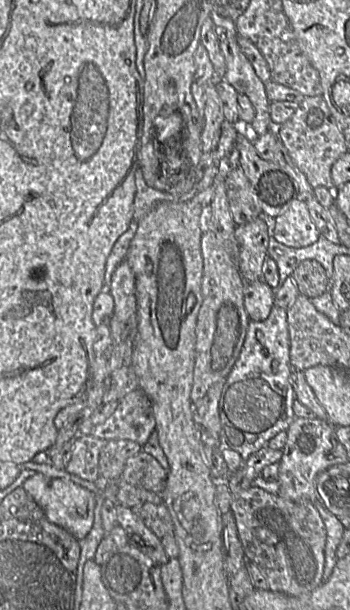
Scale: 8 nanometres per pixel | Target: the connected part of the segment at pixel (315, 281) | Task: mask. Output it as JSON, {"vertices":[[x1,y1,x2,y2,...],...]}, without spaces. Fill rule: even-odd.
{"vertices":[[314,259,301,262,291,277,295,280,300,294,310,299,321,296,331,289,332,278,328,276,324,267]]}

